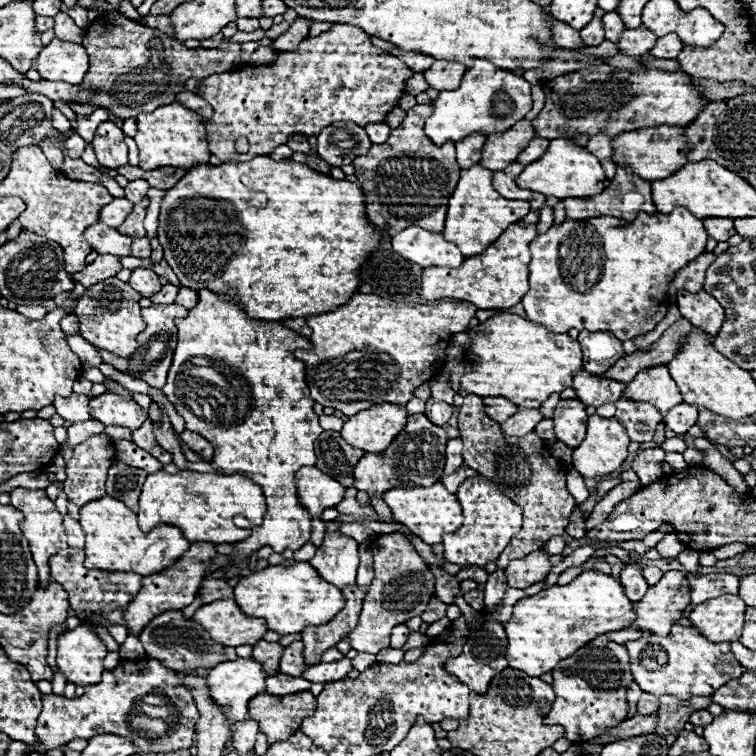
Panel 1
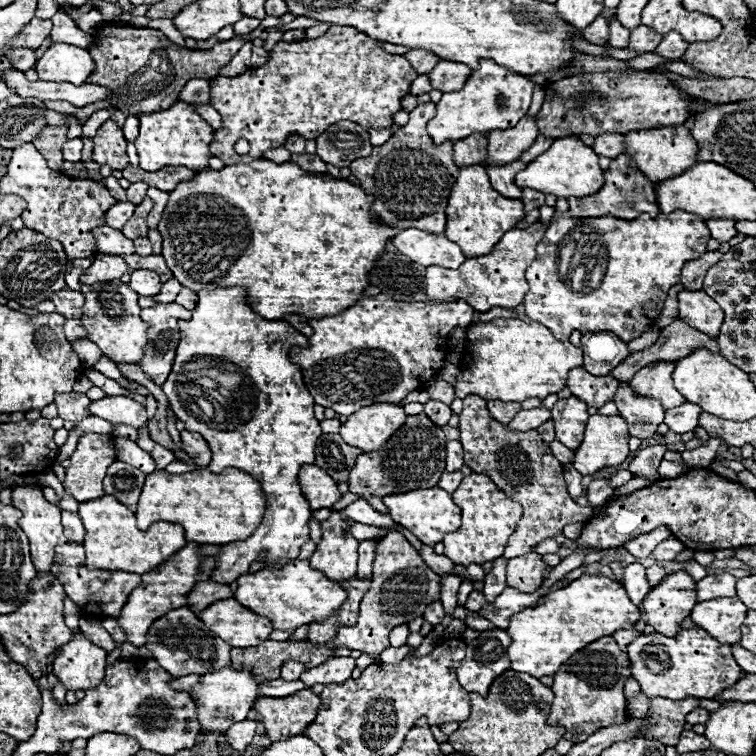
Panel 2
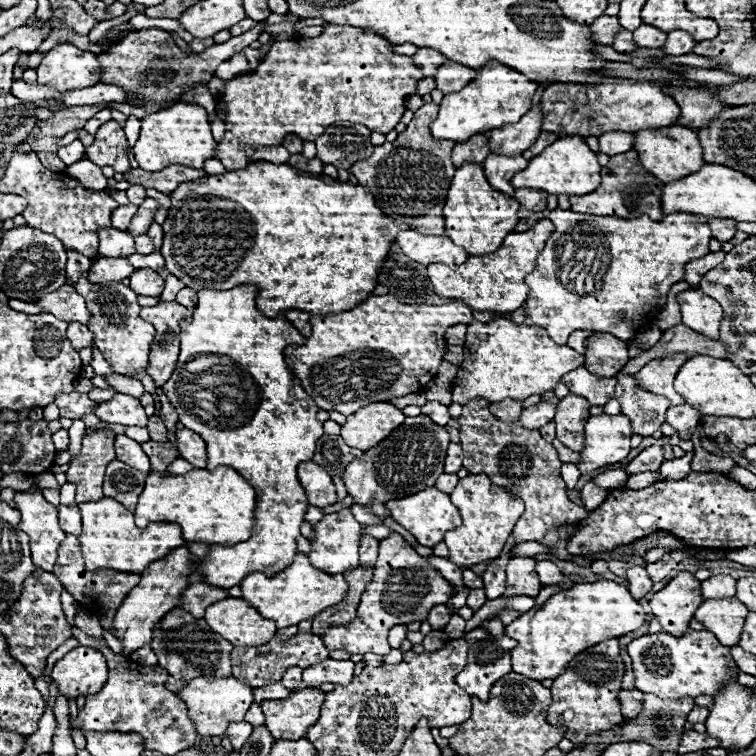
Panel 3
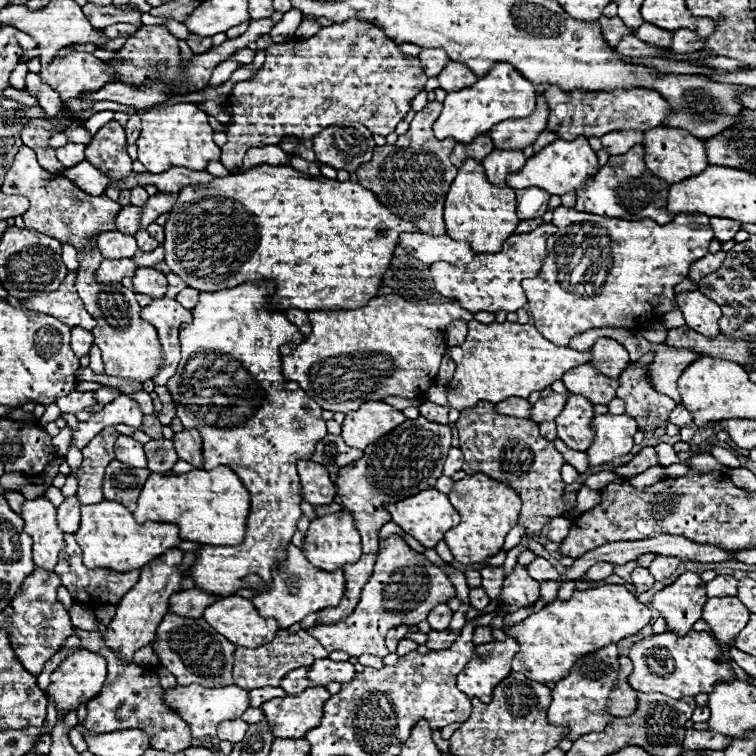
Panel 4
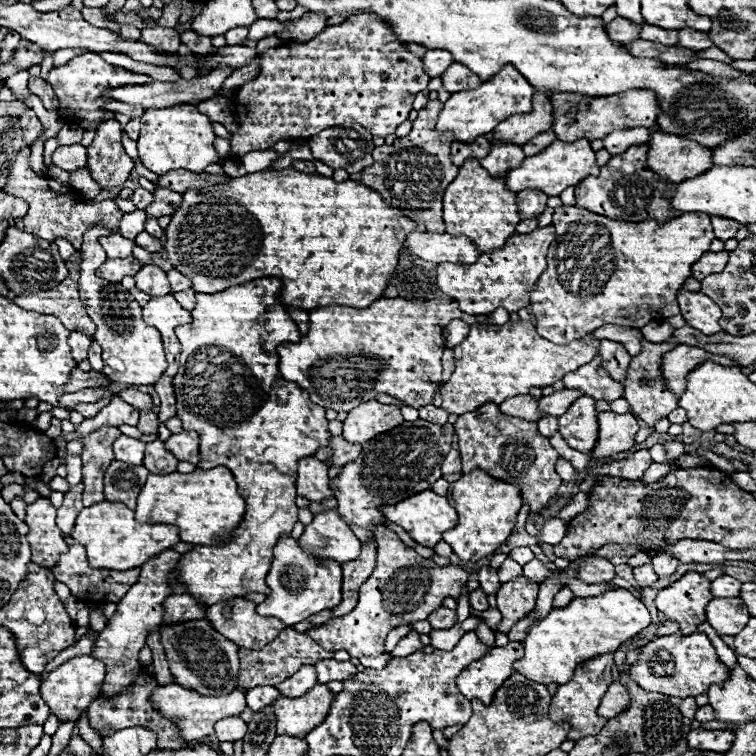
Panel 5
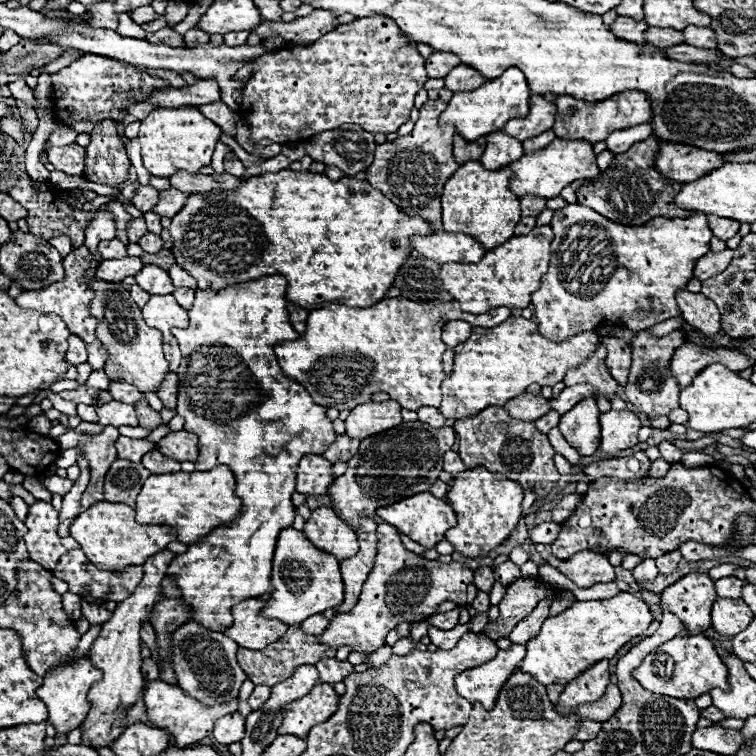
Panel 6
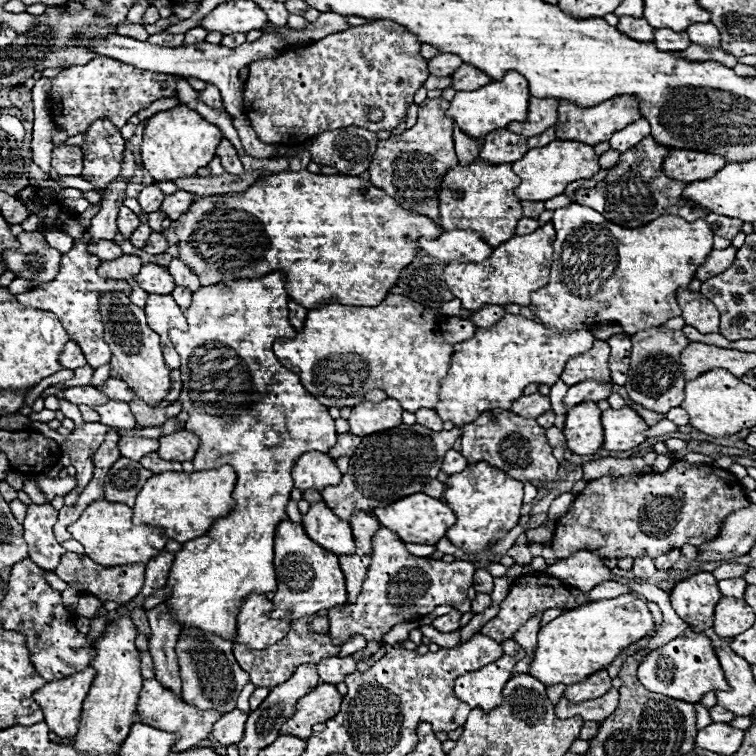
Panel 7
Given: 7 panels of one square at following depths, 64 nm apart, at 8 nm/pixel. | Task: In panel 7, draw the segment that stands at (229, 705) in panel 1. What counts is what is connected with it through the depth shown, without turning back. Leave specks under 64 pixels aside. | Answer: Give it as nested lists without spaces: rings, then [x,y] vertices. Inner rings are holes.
[[[144,680],[138,700],[138,712],[142,716],[142,724],[152,724],[152,728],[164,728],[166,732],[176,732],[180,736],[180,740],[176,742],[176,752],[190,750],[200,740],[208,738],[212,732],[212,724],[222,716],[222,712],[216,710],[198,710],[196,706],[184,702],[180,696],[164,688],[158,680]]]

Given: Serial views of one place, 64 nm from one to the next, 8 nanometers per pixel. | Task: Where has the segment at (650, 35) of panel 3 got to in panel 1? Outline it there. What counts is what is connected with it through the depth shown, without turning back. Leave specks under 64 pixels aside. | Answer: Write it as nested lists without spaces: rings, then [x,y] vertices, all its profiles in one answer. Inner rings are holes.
[[[641,25],[638,28],[626,28],[620,36],[620,40],[616,42],[616,48],[626,54],[626,56],[642,56],[648,52],[648,48],[652,48],[656,44],[658,36],[648,32],[646,28]]]

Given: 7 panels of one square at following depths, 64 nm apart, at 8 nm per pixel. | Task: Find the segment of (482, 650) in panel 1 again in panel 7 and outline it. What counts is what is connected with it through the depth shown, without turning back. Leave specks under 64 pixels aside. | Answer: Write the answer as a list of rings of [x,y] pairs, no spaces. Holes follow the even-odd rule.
[[[524,648],[518,654],[502,654],[496,662],[486,664],[478,672],[466,672],[456,678],[456,696],[470,704],[472,708],[480,706],[484,712],[490,712],[502,702],[502,688],[512,676],[512,668],[526,656]]]

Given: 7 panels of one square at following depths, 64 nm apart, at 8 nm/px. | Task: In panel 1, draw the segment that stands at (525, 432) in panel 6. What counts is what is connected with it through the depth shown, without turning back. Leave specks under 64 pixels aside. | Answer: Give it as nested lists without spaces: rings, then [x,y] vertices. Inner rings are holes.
[[[474,394],[464,396],[464,404],[460,406],[458,414],[458,430],[464,442],[464,464],[486,476],[502,494],[524,508],[524,526],[500,554],[496,566],[506,568],[512,560],[522,560],[528,556],[528,552],[540,550],[552,536],[562,536],[564,528],[570,524],[570,514],[576,508],[576,500],[566,488],[566,472],[562,464],[552,458],[544,440],[540,440],[536,432],[522,438],[504,436],[500,424],[486,416],[482,398]]]

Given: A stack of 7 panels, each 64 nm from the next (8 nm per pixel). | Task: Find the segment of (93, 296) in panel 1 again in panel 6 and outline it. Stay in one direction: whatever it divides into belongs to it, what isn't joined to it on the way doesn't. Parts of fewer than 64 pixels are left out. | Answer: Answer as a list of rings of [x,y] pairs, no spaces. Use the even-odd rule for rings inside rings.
[[[98,212],[98,214],[94,216],[94,220],[88,224],[86,236],[84,236],[84,246],[92,252],[96,264],[100,264],[100,260],[104,260],[104,258],[100,258],[100,254],[98,254],[98,242],[100,242],[102,238],[112,238],[112,236],[116,236],[116,228],[114,228],[114,218],[112,218],[112,214],[108,214],[108,212]],[[88,280],[88,288],[94,292],[94,300],[90,302],[90,314],[98,320],[96,336],[108,352],[104,372],[110,380],[132,384],[142,394],[156,392],[164,376],[168,374],[168,360],[162,354],[162,334],[156,328],[144,324],[142,310],[136,306],[130,292],[124,290],[118,282]]]

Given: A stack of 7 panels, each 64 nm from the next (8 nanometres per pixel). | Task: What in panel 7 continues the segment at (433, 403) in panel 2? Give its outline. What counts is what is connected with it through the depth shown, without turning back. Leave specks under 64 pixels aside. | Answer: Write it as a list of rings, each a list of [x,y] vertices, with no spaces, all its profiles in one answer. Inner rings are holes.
[[[420,408],[420,410],[416,412],[416,420],[418,420],[418,424],[424,424],[426,428],[432,428],[434,432],[440,432],[440,430],[442,430],[442,420],[440,420],[440,416],[436,414],[436,410]]]

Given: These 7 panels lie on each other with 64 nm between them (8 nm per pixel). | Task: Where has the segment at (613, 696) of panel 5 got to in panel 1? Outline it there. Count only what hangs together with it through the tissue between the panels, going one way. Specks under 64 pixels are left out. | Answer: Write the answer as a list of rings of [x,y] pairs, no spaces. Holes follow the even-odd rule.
[[[642,694],[640,700],[638,700],[638,714],[656,714],[658,712],[658,706],[660,706],[660,700],[658,696],[652,696],[652,694]]]

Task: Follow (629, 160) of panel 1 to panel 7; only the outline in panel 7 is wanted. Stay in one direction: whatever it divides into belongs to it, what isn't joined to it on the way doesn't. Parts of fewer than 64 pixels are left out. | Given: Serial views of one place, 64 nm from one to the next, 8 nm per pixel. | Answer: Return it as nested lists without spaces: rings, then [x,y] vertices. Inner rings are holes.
[[[672,148],[664,160],[664,172],[672,176],[672,180],[684,180],[684,182],[696,182],[714,176],[720,168],[726,166],[726,160],[708,154],[708,152],[690,152],[682,148]]]

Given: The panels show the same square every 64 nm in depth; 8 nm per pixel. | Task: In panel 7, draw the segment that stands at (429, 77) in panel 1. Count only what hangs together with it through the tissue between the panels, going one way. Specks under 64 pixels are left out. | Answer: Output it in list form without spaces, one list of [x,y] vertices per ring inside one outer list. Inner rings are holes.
[[[462,64],[450,78],[452,78],[452,88],[454,90],[460,90],[460,88],[480,88],[480,86],[492,82],[484,72],[480,72],[478,68],[474,68],[470,64]]]

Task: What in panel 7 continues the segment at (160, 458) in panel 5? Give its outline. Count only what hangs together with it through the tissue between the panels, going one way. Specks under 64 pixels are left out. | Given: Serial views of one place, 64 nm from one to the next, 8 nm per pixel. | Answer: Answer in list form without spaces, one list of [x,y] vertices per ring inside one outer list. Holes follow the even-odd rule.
[[[150,452],[146,454],[140,464],[148,470],[152,470],[154,474],[160,474],[160,472],[182,472],[182,464],[180,462],[168,462],[168,460],[162,460],[156,452]]]

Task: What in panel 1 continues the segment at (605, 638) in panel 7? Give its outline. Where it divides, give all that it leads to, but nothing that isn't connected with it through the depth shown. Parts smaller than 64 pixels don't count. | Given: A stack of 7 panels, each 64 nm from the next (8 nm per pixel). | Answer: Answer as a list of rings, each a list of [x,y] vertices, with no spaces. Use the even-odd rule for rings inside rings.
[[[586,570],[566,586],[554,584],[514,604],[512,618],[504,624],[508,636],[506,660],[510,668],[522,670],[528,676],[542,676],[586,642],[600,634],[626,628],[632,620],[632,602],[626,598],[620,582],[608,574]]]

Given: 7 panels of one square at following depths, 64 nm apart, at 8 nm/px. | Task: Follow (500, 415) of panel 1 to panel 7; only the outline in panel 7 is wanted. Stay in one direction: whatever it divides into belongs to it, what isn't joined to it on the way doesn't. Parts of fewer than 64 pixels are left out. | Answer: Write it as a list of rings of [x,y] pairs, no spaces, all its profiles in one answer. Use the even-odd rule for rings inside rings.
[[[540,392],[536,394],[528,394],[528,396],[520,396],[520,400],[514,400],[510,410],[522,418],[538,418],[544,412],[550,410],[550,398],[542,396]]]

